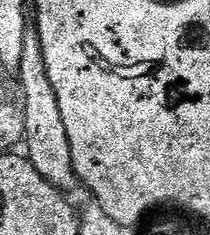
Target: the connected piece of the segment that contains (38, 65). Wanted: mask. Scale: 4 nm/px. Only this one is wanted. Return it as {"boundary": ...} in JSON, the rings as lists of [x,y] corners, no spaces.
{"boundary":[[[28,30],[25,34],[25,50],[21,50],[21,62],[17,69],[19,84],[23,87],[23,100],[21,107],[25,118],[26,159],[51,183],[60,190],[68,190],[75,184],[75,171],[77,165],[71,147],[69,146],[69,134],[65,130],[65,118],[61,118],[61,106],[57,102],[57,94],[53,94],[53,82],[49,82],[49,76],[45,70],[45,58],[41,50],[39,34],[34,30]]]}

